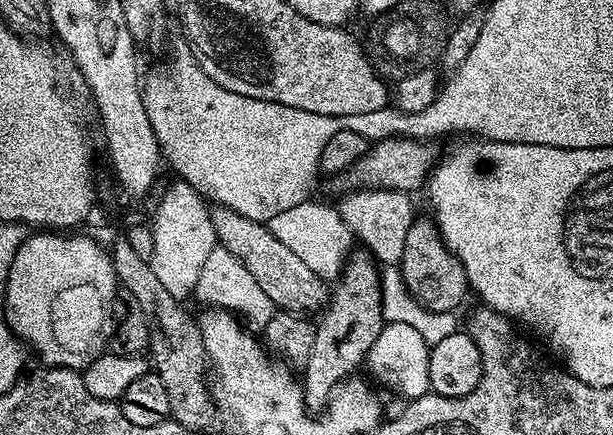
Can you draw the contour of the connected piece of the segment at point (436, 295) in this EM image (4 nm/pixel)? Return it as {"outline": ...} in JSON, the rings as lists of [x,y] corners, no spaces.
{"outline":[[[417,218],[408,229],[398,268],[409,293],[426,310],[437,313],[455,312],[465,299],[466,293],[469,294],[470,288],[463,265],[443,243],[441,234],[431,218]]]}

